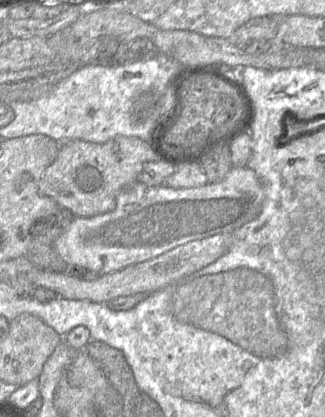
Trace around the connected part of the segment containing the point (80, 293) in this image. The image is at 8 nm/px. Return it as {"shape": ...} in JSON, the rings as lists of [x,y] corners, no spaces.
{"shape":[[[222,233],[177,246],[155,258],[127,266],[121,270],[99,276],[94,280],[83,280],[77,276],[33,268],[25,276],[37,287],[45,287],[66,299],[89,300],[106,303],[120,296],[137,293],[154,293],[174,281],[190,275],[216,261],[232,246],[232,233]]]}

